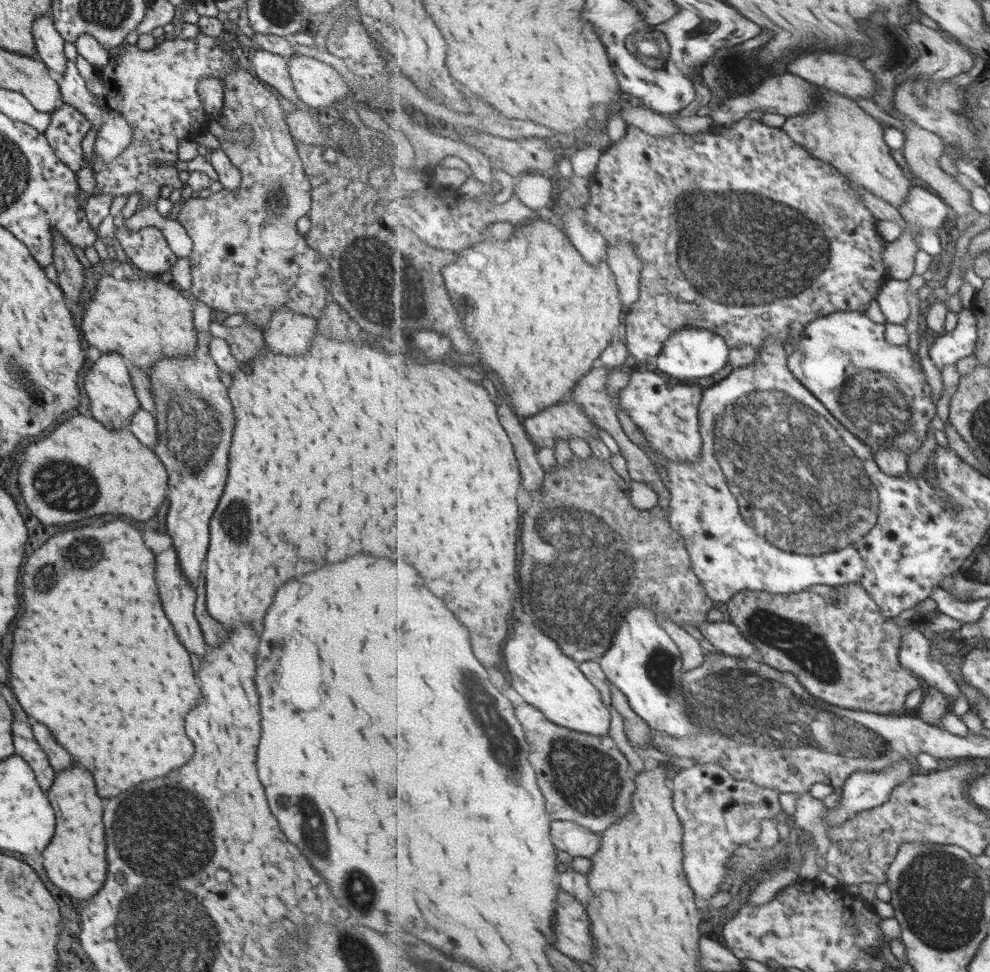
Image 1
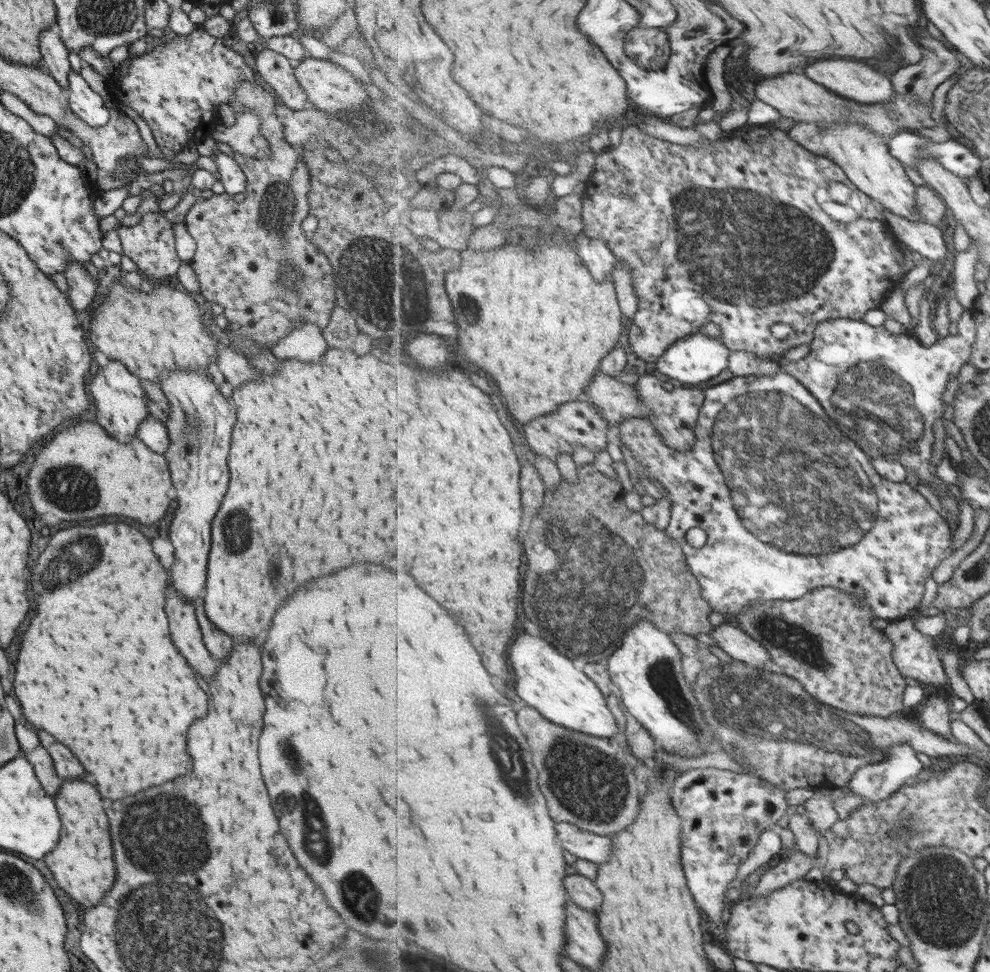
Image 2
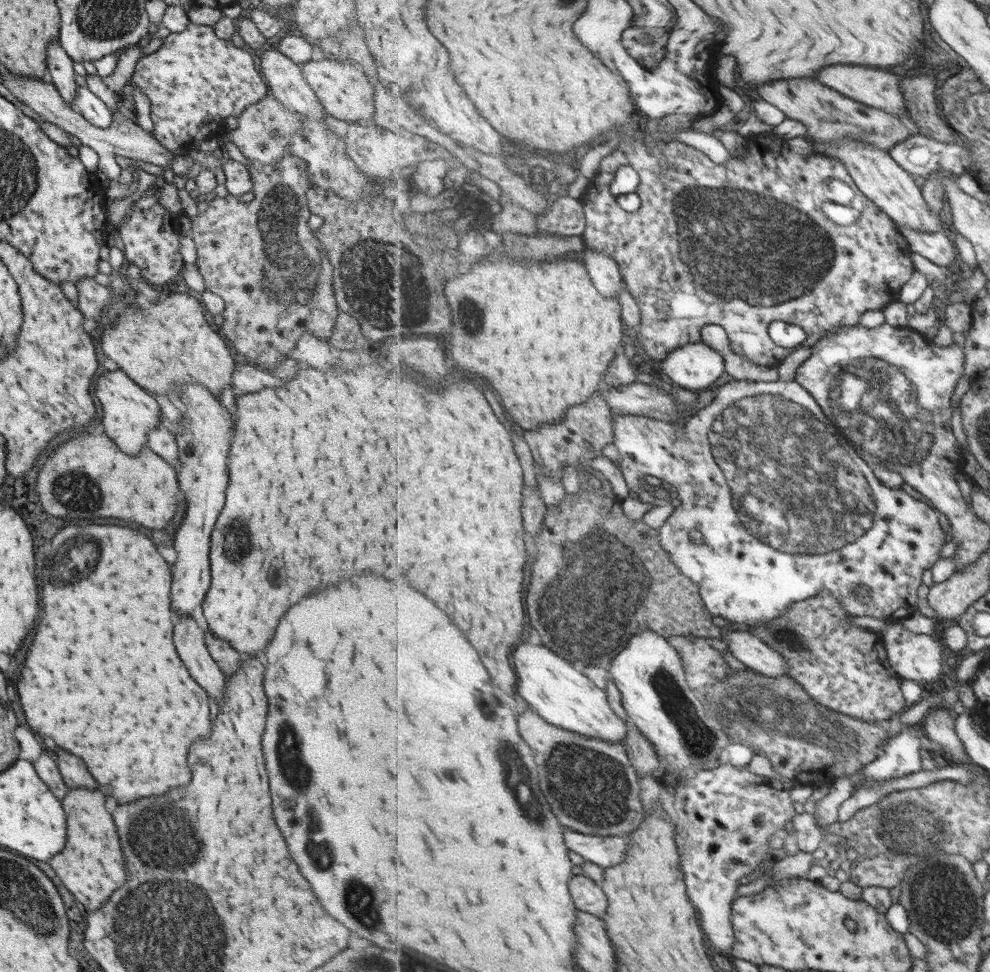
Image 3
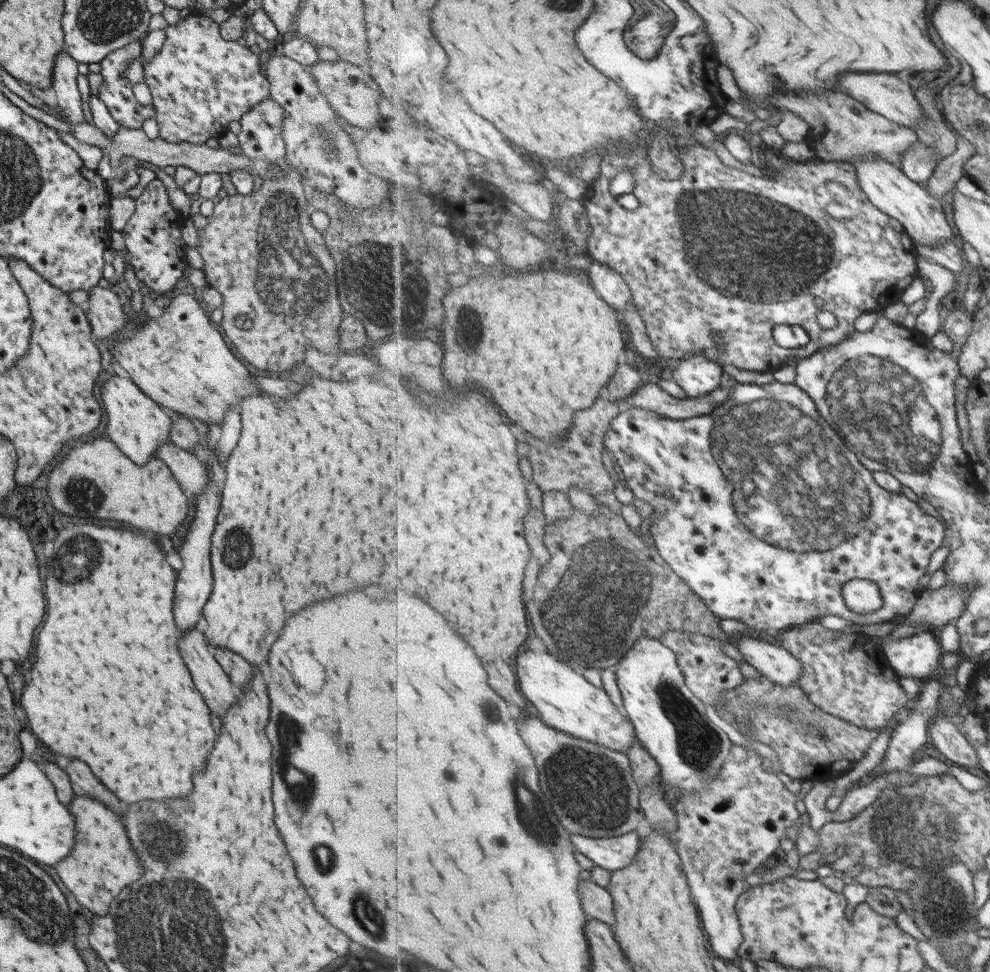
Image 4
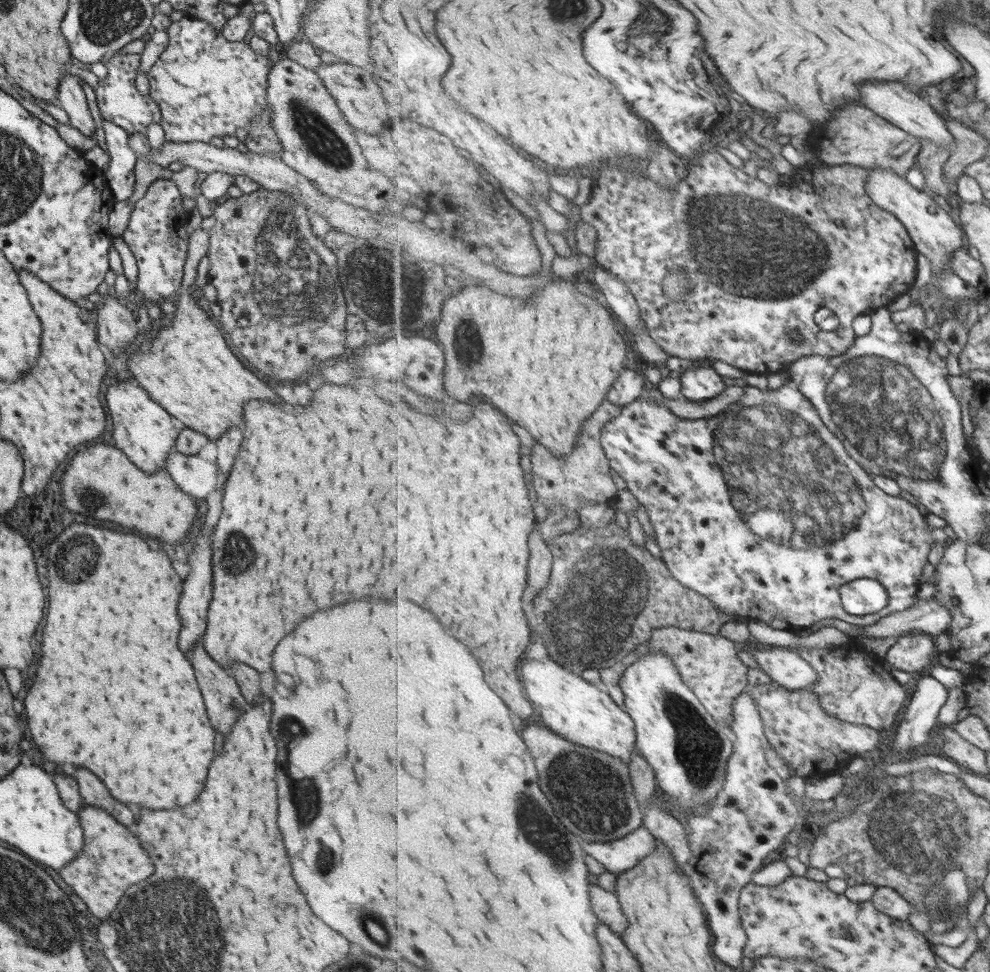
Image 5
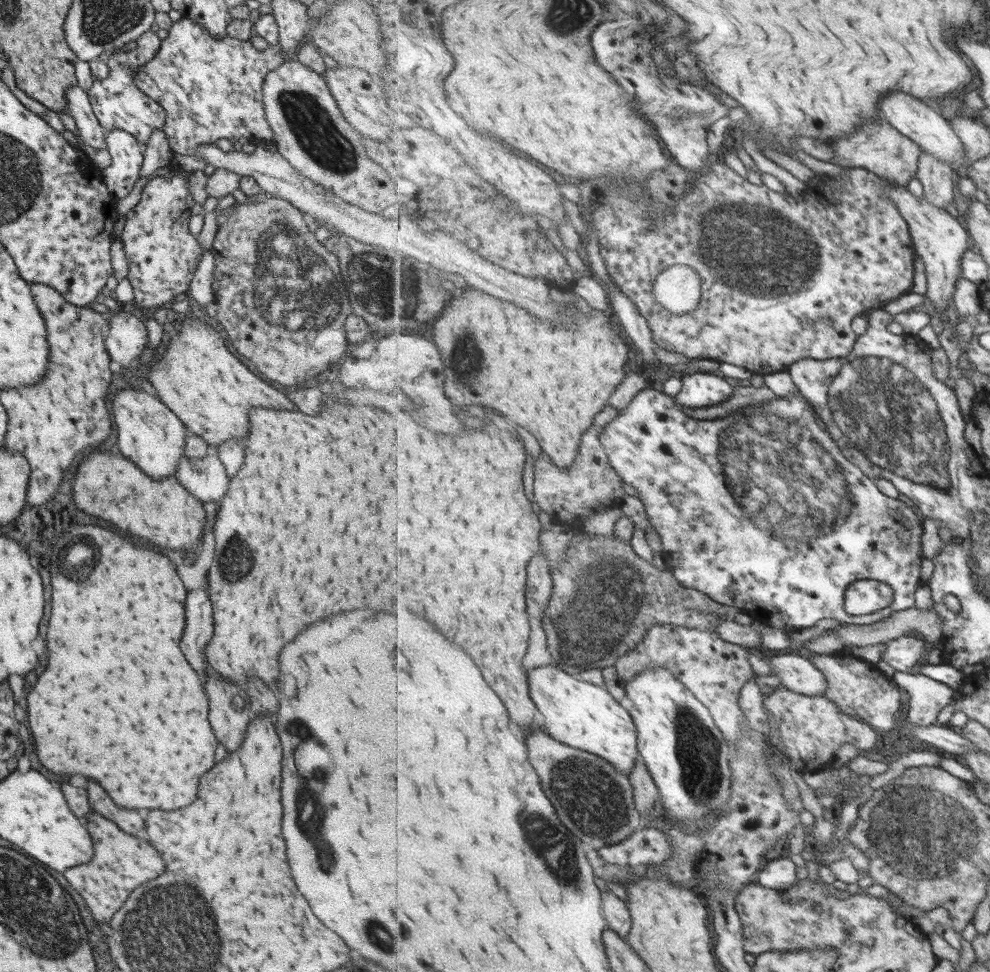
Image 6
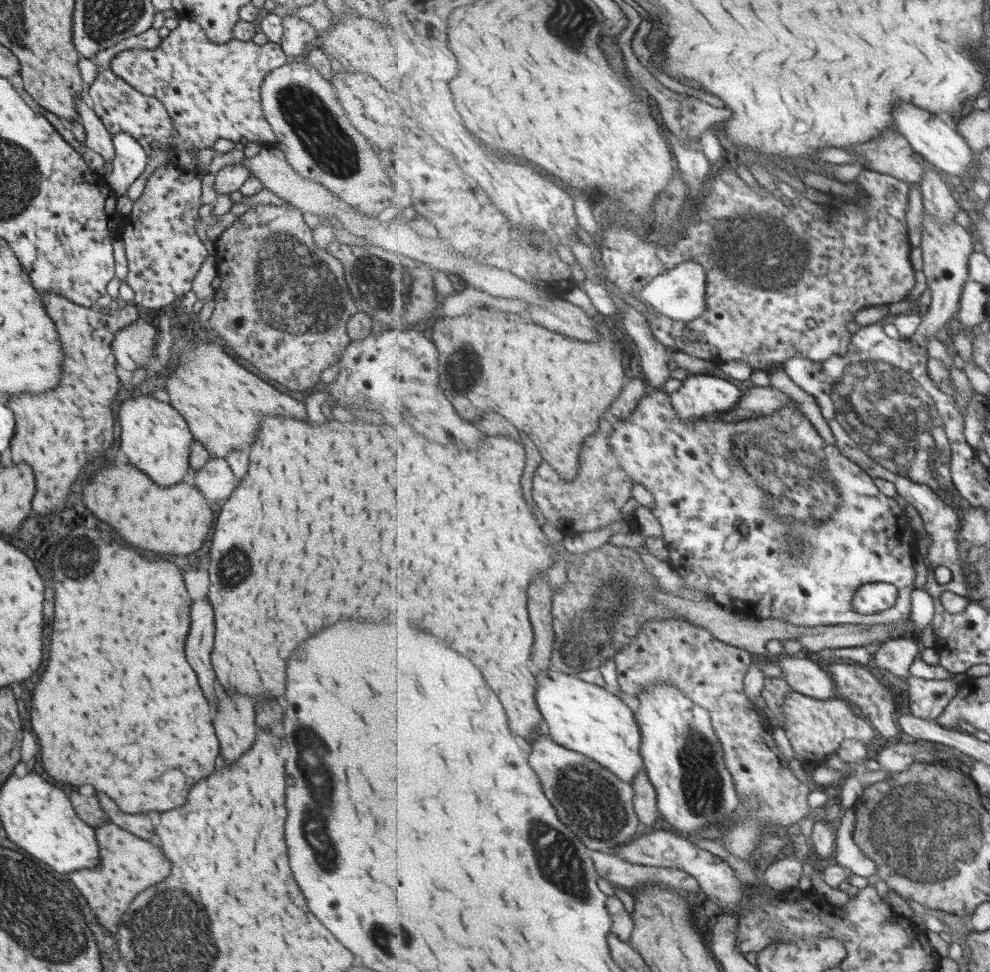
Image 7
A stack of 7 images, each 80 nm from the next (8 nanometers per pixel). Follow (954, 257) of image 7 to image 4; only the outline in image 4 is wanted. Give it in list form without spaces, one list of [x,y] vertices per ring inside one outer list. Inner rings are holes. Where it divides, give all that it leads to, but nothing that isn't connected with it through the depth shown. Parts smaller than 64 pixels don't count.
[[[867,156],[860,161],[851,162],[857,169],[857,176],[865,194],[869,195],[870,201],[877,206],[878,210],[883,210],[889,217],[901,222],[905,230],[914,240],[915,246],[925,245],[934,247],[943,239],[954,239],[953,228],[947,222],[947,216],[943,212],[943,204],[940,200],[935,200],[923,190],[917,182],[913,182],[902,167],[882,159],[881,156]]]

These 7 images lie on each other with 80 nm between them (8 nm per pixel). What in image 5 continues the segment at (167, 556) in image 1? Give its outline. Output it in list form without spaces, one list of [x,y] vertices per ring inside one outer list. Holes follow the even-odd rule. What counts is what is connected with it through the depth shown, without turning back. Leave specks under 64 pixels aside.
[[[197,642],[197,646],[193,646],[193,650],[189,652],[187,656],[189,664],[193,666],[193,674],[195,674],[195,680],[197,680],[197,686],[201,690],[201,696],[203,696],[203,702],[205,702],[205,708],[207,708],[207,718],[211,722],[211,726],[219,732],[219,734],[227,734],[232,729],[232,724],[236,721],[236,718],[245,712],[249,708],[248,702],[243,698],[240,693],[237,683],[234,678],[227,676],[227,672],[217,666],[209,656],[207,652],[203,650],[201,642]]]

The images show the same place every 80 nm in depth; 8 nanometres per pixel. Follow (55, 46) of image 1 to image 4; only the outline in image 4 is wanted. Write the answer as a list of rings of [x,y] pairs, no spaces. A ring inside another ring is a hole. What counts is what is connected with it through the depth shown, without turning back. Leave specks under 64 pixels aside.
[[[64,51],[54,56],[51,88],[55,91],[56,106],[62,113],[66,114],[69,123],[85,121],[81,94],[79,94],[76,86],[77,64],[78,62],[75,62]]]

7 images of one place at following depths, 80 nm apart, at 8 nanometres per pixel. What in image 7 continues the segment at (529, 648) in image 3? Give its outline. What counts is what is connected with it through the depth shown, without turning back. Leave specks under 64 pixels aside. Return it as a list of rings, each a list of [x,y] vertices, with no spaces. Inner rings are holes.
[[[556,668],[539,674],[537,678],[541,678],[541,686],[537,688],[536,700],[549,724],[551,738],[561,746],[596,760],[621,780],[632,784],[646,764],[640,750],[643,734],[631,708],[617,694],[604,687],[585,682]]]

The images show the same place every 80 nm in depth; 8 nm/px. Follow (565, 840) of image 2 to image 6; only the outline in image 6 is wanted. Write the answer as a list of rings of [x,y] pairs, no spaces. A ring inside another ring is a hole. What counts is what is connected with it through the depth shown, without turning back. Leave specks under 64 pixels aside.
[[[647,824],[624,841],[598,848],[598,851],[611,864],[639,868],[665,864],[674,855],[674,844],[668,834]]]

